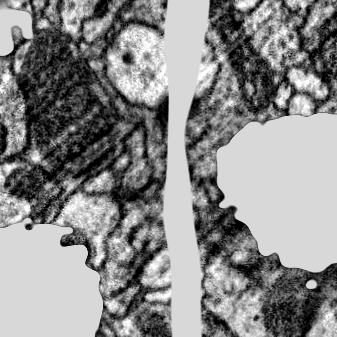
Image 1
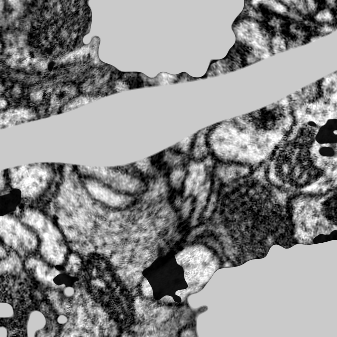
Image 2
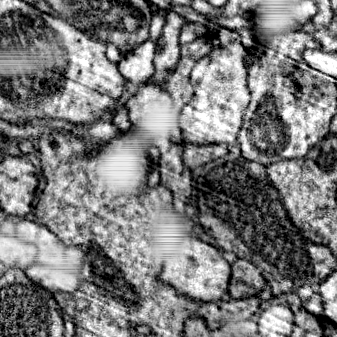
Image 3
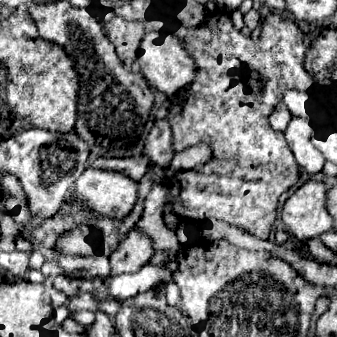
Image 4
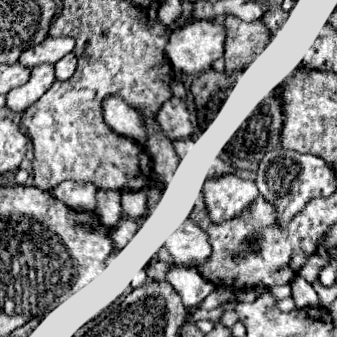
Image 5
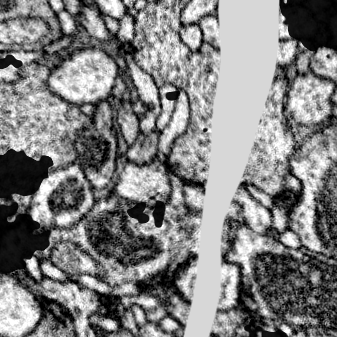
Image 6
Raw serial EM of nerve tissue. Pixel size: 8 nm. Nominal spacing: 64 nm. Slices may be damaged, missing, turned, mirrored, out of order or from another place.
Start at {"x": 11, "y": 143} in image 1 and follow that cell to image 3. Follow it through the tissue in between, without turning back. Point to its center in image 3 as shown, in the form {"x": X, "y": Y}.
{"x": 326, "y": 194}

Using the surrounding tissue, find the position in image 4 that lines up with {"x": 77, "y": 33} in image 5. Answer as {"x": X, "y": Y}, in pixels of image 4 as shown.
{"x": 283, "y": 85}

